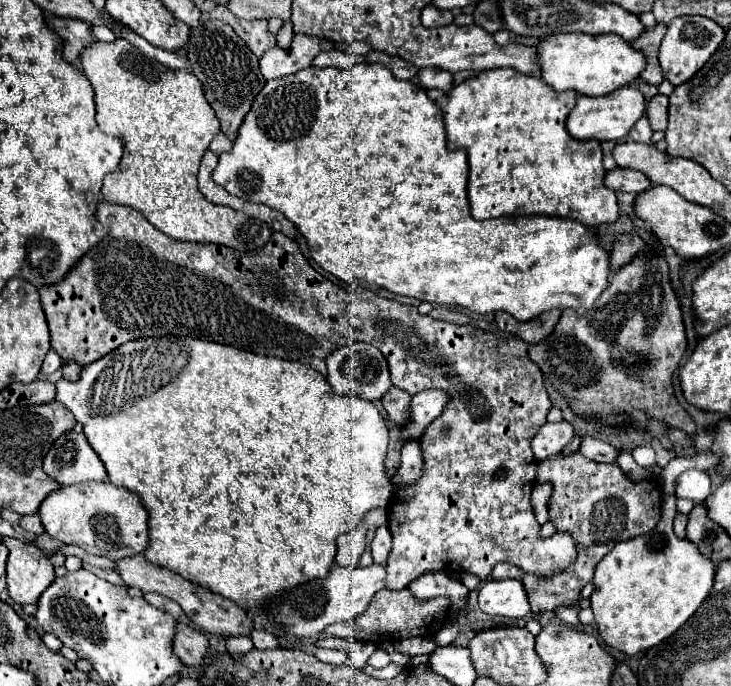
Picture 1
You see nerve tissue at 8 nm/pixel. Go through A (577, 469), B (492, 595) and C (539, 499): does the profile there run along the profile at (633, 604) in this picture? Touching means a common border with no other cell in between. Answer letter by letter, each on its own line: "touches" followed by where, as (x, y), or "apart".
A: touches (630, 538)
B: apart
C: apart

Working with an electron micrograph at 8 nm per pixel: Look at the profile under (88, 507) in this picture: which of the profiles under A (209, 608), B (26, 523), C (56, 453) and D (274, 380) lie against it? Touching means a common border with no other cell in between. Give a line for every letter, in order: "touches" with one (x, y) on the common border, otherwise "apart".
A: touches (129, 556)
B: touches (41, 522)
C: touches (84, 481)
D: touches (142, 506)

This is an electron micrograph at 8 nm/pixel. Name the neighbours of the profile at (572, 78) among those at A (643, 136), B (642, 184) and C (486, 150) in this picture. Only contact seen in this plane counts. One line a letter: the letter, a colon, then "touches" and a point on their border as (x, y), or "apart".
A: apart
B: apart
C: touches (557, 90)

